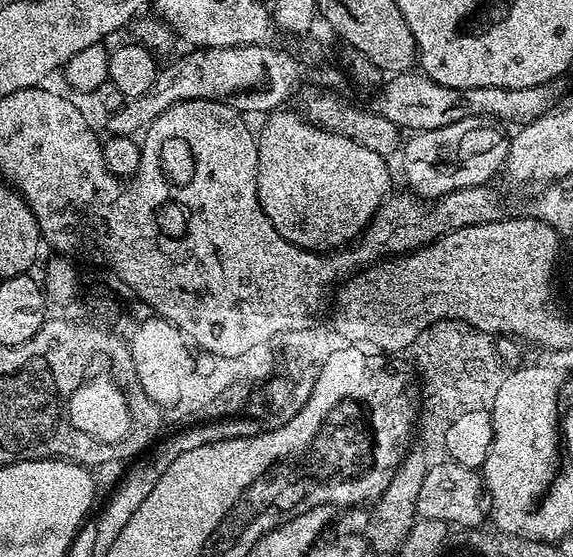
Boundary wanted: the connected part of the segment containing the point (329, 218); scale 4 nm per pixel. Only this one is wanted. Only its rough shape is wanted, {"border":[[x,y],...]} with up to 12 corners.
{"border":[[300,112],[257,139],[275,231],[322,255],[390,196],[386,158]]}

